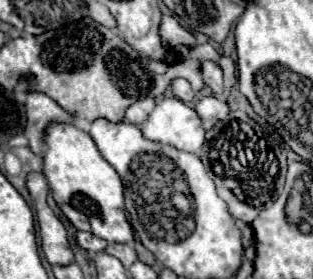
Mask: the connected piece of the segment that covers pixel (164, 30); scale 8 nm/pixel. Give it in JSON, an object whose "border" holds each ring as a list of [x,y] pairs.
{"border":[[[165,16],[161,22],[161,38],[165,46],[181,46],[181,44],[195,44],[195,34],[181,28],[181,24],[173,16]]]}

